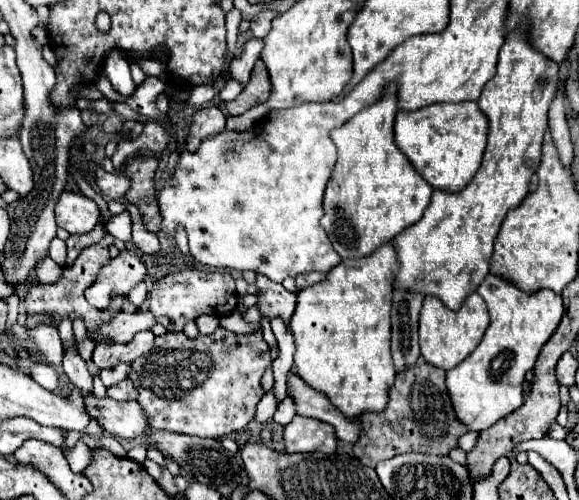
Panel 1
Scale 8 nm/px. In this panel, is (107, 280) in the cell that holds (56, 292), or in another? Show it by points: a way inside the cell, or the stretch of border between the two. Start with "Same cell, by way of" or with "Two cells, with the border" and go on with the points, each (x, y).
Two cells, with the border (111, 258), (105, 268), (101, 270), (97, 281), (91, 287), (88, 287), (88, 290), (85, 292), (86, 301), (92, 307), (104, 310)

